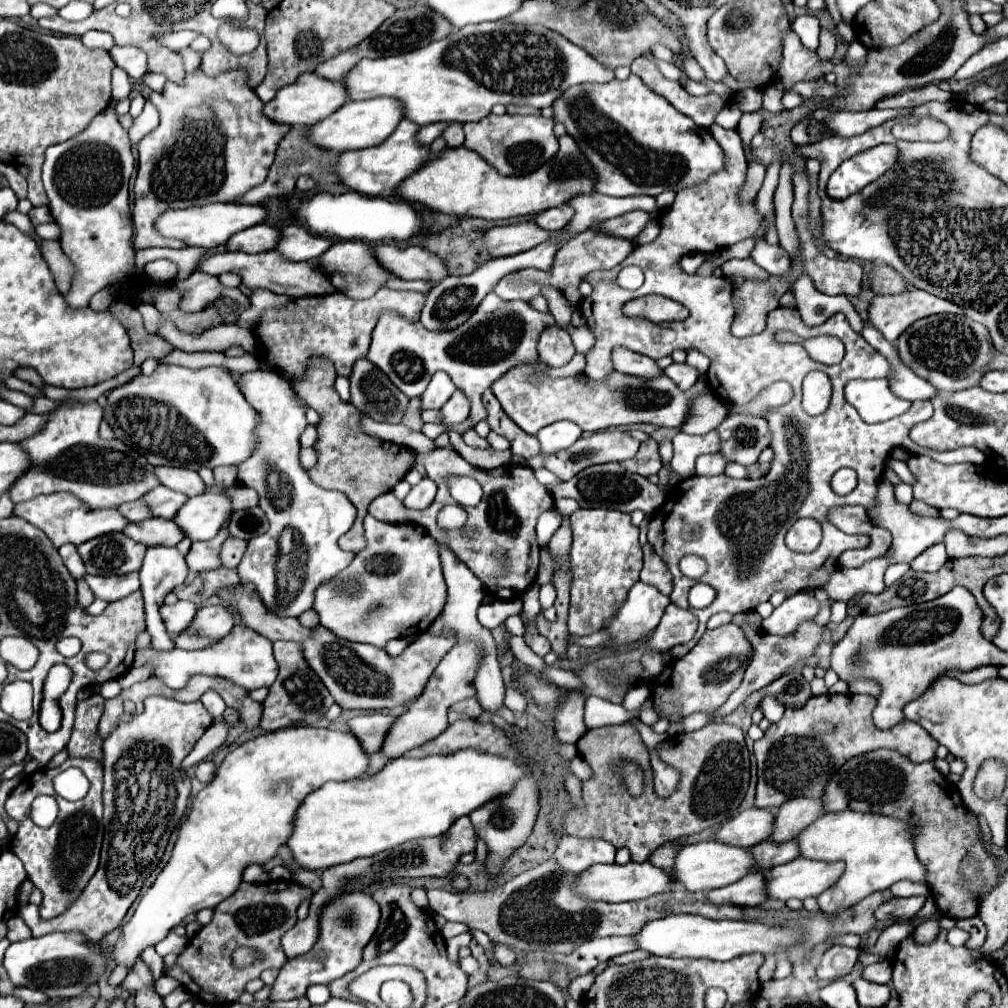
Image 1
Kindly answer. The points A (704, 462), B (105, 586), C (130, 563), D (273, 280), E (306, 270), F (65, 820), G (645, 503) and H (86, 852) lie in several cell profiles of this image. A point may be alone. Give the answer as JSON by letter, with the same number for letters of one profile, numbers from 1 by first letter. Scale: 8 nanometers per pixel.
{"A":1,"B":2,"C":3,"D":4,"E":4,"F":5,"G":6,"H":5}

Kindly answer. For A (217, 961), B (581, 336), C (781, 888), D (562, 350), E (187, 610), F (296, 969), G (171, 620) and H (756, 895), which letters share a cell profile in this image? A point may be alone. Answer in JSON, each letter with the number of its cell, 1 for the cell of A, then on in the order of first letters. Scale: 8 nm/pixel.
{"A":1,"B":2,"C":3,"D":4,"E":5,"F":6,"G":5,"H":7}

